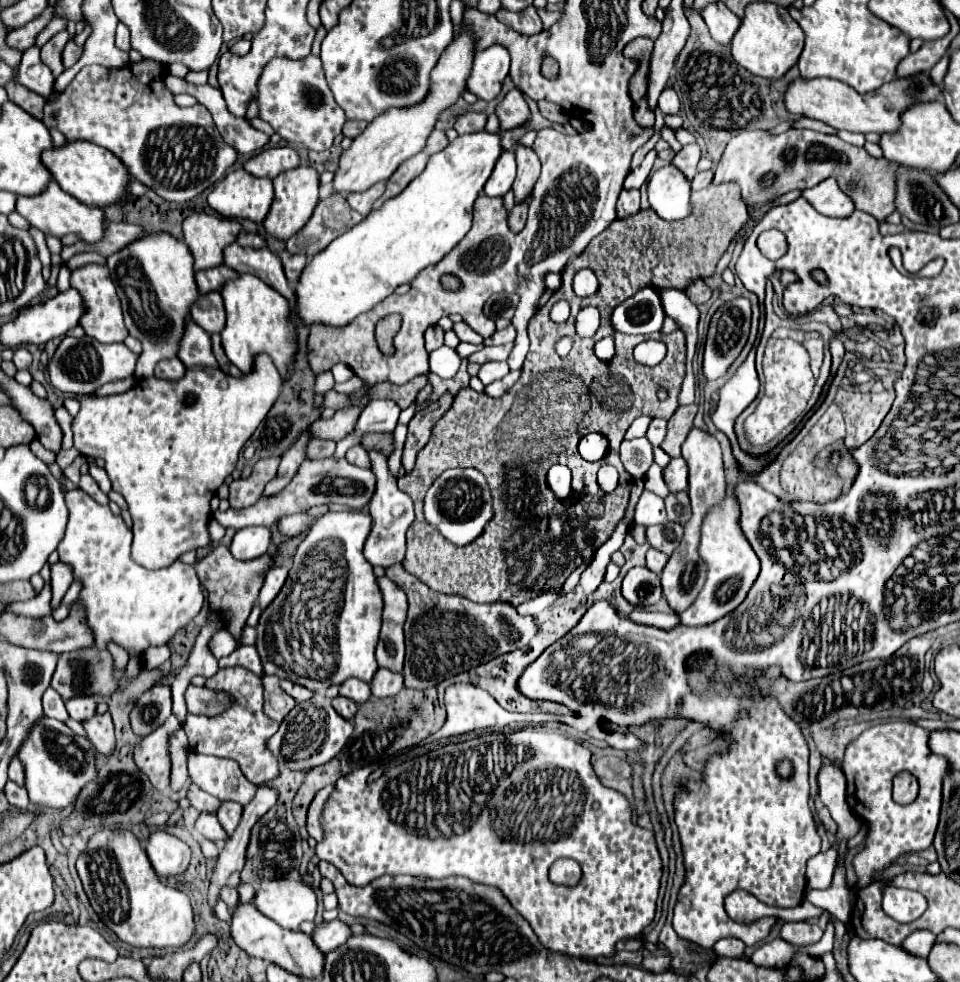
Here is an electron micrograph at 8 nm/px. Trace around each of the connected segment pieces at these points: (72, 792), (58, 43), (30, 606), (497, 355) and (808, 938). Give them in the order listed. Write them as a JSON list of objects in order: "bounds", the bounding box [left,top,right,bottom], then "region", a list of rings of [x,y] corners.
[{"bounds":[18,717,96,807],"region":[[[42,717],[24,737],[24,745],[20,745],[18,755],[20,763],[24,765],[26,775],[26,789],[30,801],[34,805],[46,807],[66,807],[78,799],[80,789],[96,777],[94,765],[94,747],[86,737],[76,735],[66,723],[50,717]]]},{"bounds":[40,31,68,77],"region":[[[60,31],[56,33],[40,51],[42,51],[42,61],[52,69],[54,77],[58,77],[64,67],[62,67],[62,49],[64,45],[68,43],[68,33],[66,31]]]},{"bounds":[6,585,50,617],"region":[[[46,585],[42,589],[40,595],[36,595],[34,599],[26,601],[26,603],[10,603],[6,607],[6,613],[16,613],[16,615],[24,615],[24,617],[42,617],[42,615],[50,615],[50,585]]]},{"bounds":[470,345,512,363],"region":[[[502,345],[502,347],[484,347],[482,351],[478,351],[478,353],[474,353],[472,357],[470,357],[470,361],[474,361],[474,363],[488,363],[488,361],[506,361],[508,359],[508,355],[510,355],[510,349],[512,349],[512,345]]]},{"bounds":[780,921,824,945],"region":[[[800,921],[800,923],[784,923],[780,937],[792,945],[806,945],[806,943],[820,941],[822,933],[824,931],[818,925],[810,925],[806,921]]]}]

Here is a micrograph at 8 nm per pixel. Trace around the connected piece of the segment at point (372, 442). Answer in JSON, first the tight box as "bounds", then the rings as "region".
{"bounds":[362,433,392,455],"region":[[[376,433],[376,435],[366,435],[362,439],[362,447],[368,449],[368,447],[378,447],[382,449],[386,455],[392,453],[392,437],[390,435],[384,435],[384,433]]]}

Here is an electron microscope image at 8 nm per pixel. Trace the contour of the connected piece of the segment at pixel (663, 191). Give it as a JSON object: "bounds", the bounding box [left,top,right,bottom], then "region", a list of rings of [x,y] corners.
{"bounds":[646,167,690,221],"region":[[[674,167],[656,169],[646,185],[650,207],[666,221],[684,219],[690,213],[690,183]]]}

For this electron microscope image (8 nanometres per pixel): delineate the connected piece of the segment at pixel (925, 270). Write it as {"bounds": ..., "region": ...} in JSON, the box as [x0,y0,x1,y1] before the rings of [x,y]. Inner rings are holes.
{"bounds":[917,259,944,278],"region":[[[934,259],[934,261],[930,261],[926,267],[922,267],[917,275],[922,278],[936,277],[940,274],[940,271],[942,271],[942,265],[944,265],[944,259]]]}

